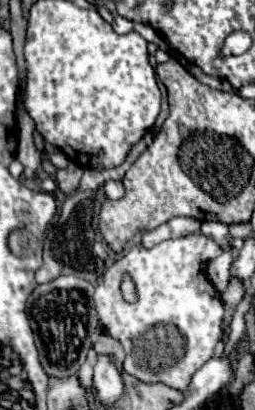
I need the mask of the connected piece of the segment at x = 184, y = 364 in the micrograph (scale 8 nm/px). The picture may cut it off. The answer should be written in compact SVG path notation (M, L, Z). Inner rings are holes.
M200 232L164 240L154 248L146 250L146 254L126 254L118 258L112 266L106 268L104 276L100 278L94 294L94 306L98 312L98 332L112 336L126 352L124 370L138 378L140 382L162 382L174 390L186 390L194 372L202 366L202 362L210 360L214 348L222 336L222 316L224 306L220 302L220 294L206 278L206 264L214 260L222 252L220 244L214 238L208 238ZM130 274L136 286L138 300L126 302L122 298L120 282L122 276Z

